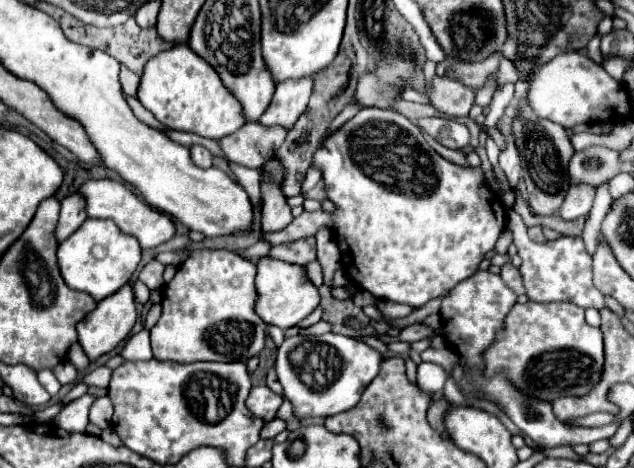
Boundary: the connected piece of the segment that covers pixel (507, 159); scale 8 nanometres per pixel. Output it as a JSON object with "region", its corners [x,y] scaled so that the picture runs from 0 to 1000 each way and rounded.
{"region":[[[808,291],[801,295],[798,321],[795,321],[795,325],[789,329],[789,338],[785,338],[785,355],[789,355],[789,363],[795,368],[804,402],[811,406],[814,393],[817,393],[817,380],[820,380],[820,338],[817,338],[817,321],[814,321],[814,312],[811,312]]]}

